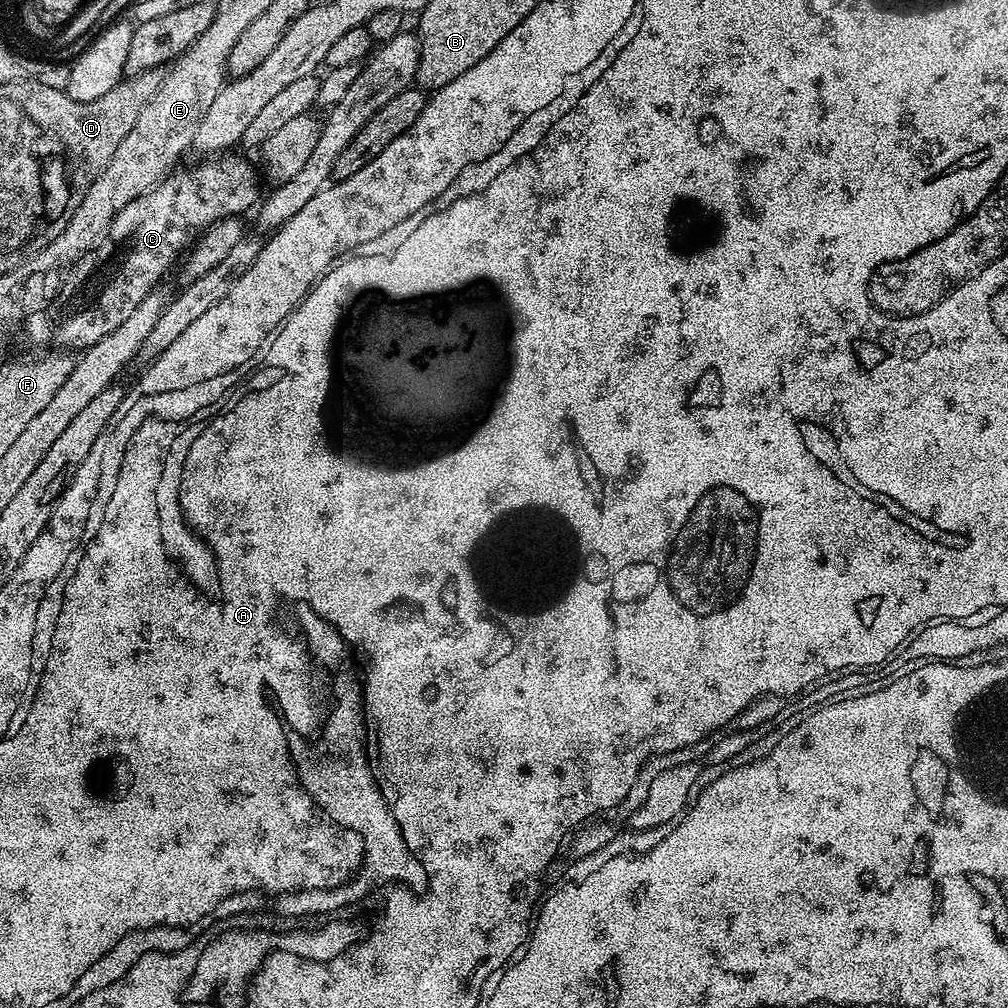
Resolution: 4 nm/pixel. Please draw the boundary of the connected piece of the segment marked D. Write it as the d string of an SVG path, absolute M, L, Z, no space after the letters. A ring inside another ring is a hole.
M151 68L137 76L130 76L120 81L102 98L94 98L94 102L74 102L63 87L46 86L36 79L36 96L12 96L12 100L20 100L44 128L52 128L52 132L60 132L64 140L72 140L72 148L84 156L84 168L96 172L112 155L114 147L122 146L126 134L134 130L134 122L141 110L154 98L158 87L157 69Z

